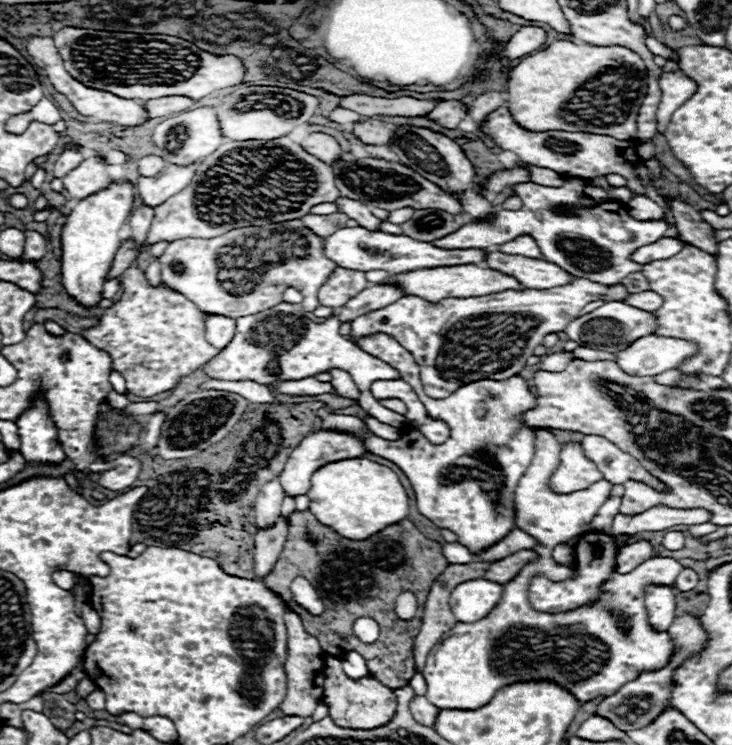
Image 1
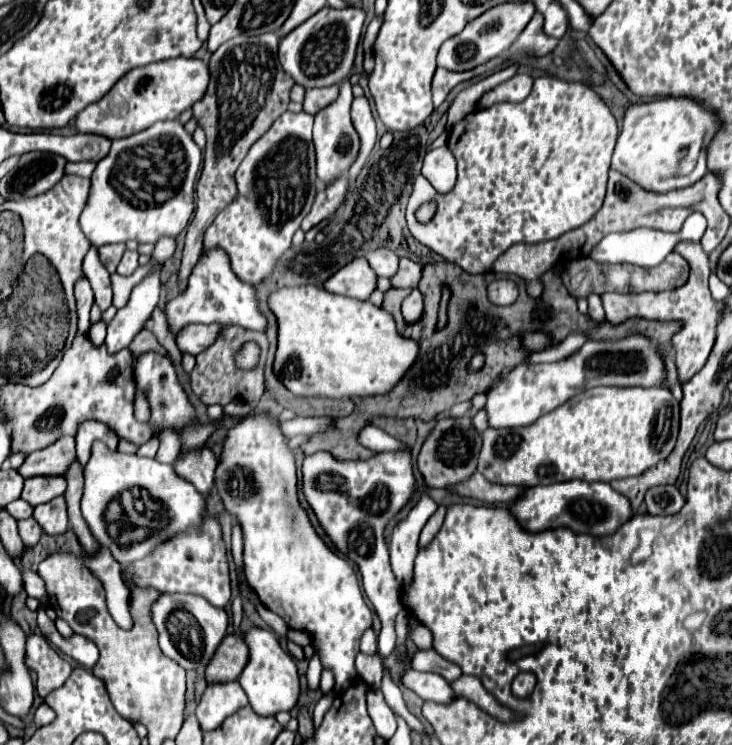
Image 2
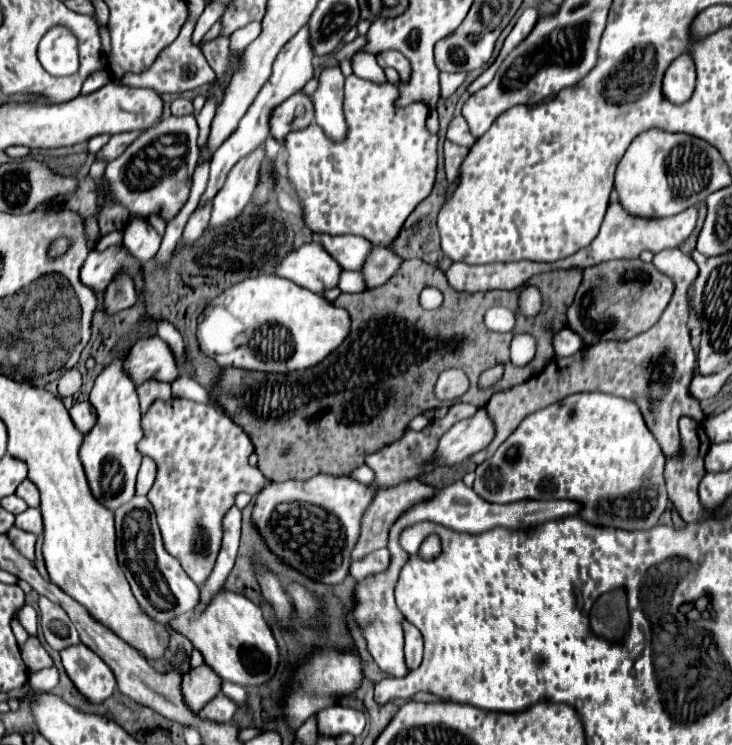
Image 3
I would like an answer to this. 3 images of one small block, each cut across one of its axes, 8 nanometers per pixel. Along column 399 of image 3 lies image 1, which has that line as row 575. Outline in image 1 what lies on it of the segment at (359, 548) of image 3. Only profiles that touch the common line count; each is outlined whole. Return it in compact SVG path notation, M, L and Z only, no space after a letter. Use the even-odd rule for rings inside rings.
M522 550L522 552L516 552L504 560L498 560L498 562L492 562L488 572L484 574L484 578L492 580L492 582L500 582L500 584L508 584L510 580L514 580L520 570L536 558L536 552L532 550Z

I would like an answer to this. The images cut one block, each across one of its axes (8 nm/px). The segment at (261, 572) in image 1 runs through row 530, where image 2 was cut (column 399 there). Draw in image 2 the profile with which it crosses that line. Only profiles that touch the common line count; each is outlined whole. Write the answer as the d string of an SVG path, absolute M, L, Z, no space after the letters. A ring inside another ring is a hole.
M400 258L398 272L396 272L396 276L390 278L392 288L414 288L418 284L418 280L420 280L420 274L422 274L420 264L416 264L410 258Z

